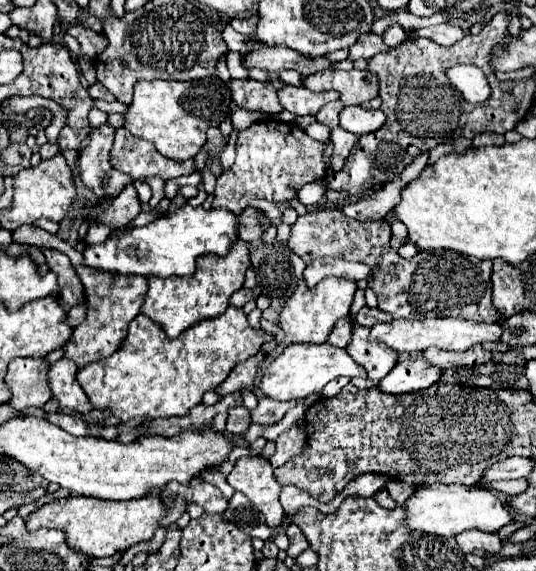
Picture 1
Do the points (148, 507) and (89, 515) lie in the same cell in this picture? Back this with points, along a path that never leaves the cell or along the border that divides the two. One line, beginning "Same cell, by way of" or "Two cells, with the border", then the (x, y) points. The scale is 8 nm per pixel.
Same cell, by way of (119, 520)

